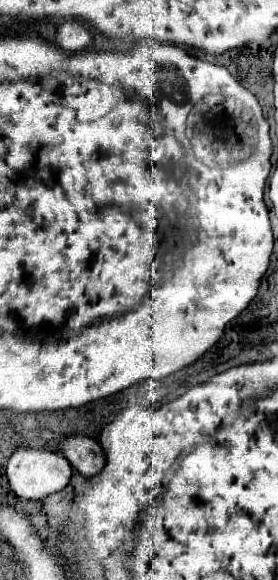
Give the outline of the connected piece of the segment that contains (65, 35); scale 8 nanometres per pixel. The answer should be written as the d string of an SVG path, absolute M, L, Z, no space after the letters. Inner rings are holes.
M66 21L58 27L58 33L56 33L56 43L60 49L66 49L68 53L74 53L74 51L82 51L90 45L92 41L92 33L90 29L80 23L80 21Z

